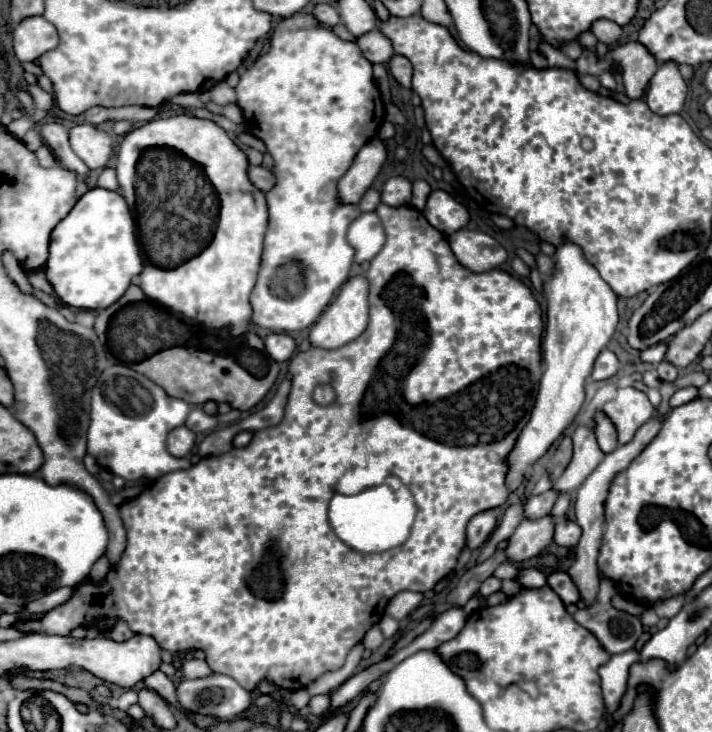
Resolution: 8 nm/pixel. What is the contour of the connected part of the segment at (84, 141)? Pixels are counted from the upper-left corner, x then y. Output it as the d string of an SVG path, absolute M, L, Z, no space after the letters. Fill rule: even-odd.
M82 123L70 131L70 145L74 153L90 167L104 169L112 155L112 139L100 127Z

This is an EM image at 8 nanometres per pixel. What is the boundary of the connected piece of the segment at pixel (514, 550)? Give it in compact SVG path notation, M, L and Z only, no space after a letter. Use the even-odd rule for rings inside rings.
M544 515L540 519L522 519L512 537L508 539L508 559L524 561L536 557L554 541L556 519L552 515Z

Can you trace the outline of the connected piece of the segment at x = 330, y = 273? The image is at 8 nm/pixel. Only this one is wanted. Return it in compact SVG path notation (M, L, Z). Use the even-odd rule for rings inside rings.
M294 13L290 17L284 17L278 21L274 33L272 33L272 39L270 39L270 51L262 57L258 57L254 61L252 67L248 67L242 75L240 75L240 81L236 85L236 95L238 95L238 107L242 109L242 115L244 115L244 125L246 125L246 131L254 137L258 137L268 153L272 155L272 175L276 179L274 187L270 191L264 193L266 197L266 203L268 203L268 231L266 231L266 239L264 239L264 253L262 253L262 265L260 265L260 273L258 273L258 281L256 281L256 287L252 291L252 297L250 297L250 303L252 303L252 321L264 329L270 329L274 333L292 333L292 331L300 331L300 329L306 329L310 327L318 317L320 313L324 311L324 307L332 301L334 293L340 289L340 285L348 279L348 271L350 271L350 265L354 261L354 247L346 241L346 231L350 227L350 223L360 215L360 209L356 205L348 205L348 203L342 203L338 199L338 179L348 171L348 167L352 165L352 159L354 155L358 153L358 149L368 143L376 133L378 133L378 127L382 125L384 121L384 103L382 103L382 97L380 97L380 91L378 91L378 85L372 77L372 65L370 61L362 55L360 47L354 43L354 41L342 41L334 31L330 31L328 27L322 27L318 23L318 19L312 15L312 13Z

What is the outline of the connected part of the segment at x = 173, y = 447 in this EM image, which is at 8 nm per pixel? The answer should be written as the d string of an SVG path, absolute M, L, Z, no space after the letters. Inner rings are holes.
M176 427L168 433L168 451L174 457L184 457L194 447L196 435L186 427Z

